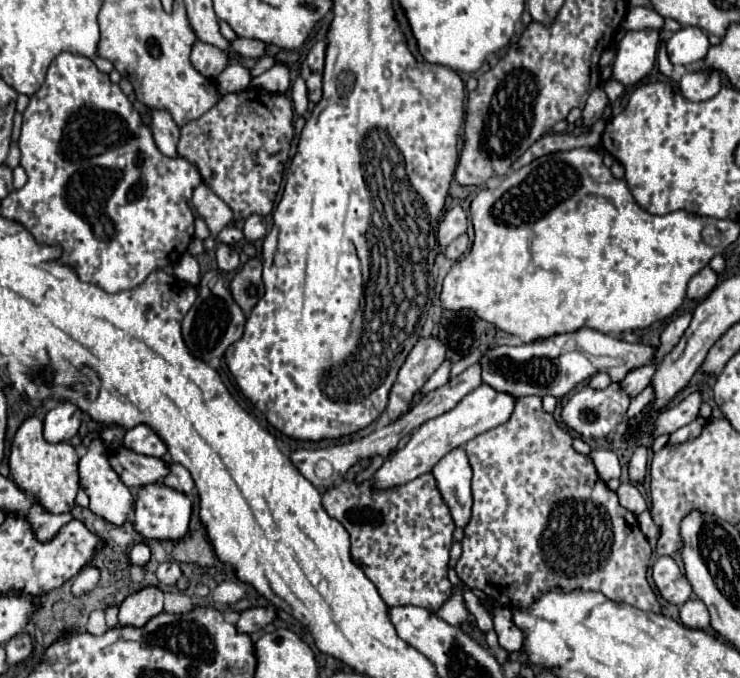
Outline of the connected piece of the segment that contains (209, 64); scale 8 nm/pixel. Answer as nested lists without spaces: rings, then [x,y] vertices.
[[[197,39],[191,51],[191,63],[207,79],[217,79],[219,73],[223,73],[223,69],[227,69],[227,65],[231,63],[231,55],[223,53],[215,45],[207,45]]]

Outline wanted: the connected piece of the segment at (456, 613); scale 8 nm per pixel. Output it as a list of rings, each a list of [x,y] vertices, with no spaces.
[[[455,587],[455,597],[449,599],[439,611],[437,611],[437,617],[447,621],[449,625],[461,625],[465,619],[467,619],[467,607],[463,603],[463,595],[461,591]]]

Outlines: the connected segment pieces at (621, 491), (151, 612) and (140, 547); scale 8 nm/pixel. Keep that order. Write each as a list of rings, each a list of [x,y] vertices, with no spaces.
[[[623,483],[617,489],[617,497],[619,497],[621,507],[625,507],[627,511],[631,511],[635,517],[639,517],[647,509],[647,503],[645,503],[643,495],[639,493],[639,489],[633,483]]]
[[[155,587],[141,589],[129,595],[119,607],[119,623],[131,627],[143,627],[151,617],[163,613],[163,593]]]
[[[135,543],[129,551],[129,563],[137,567],[145,567],[149,563],[149,557],[151,557],[151,551],[145,543]]]

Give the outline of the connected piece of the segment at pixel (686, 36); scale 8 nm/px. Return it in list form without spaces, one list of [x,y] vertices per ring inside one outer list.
[[[683,27],[667,41],[667,55],[673,65],[695,65],[709,51],[707,35],[699,27]]]

